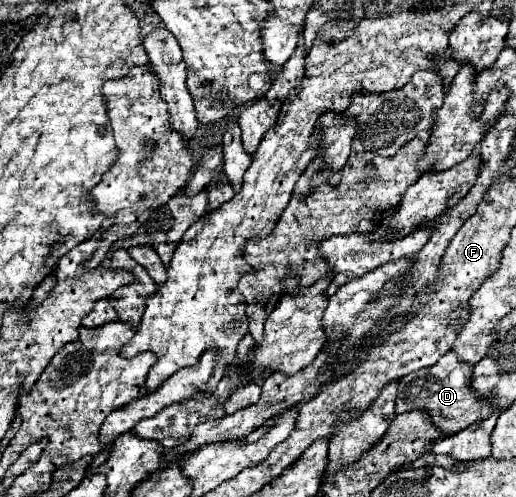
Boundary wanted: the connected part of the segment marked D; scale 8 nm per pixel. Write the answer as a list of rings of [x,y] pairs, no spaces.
[[[450,350],[432,368],[422,368],[404,376],[404,398],[396,398],[396,414],[410,410],[428,410],[432,414],[432,420],[436,420],[436,426],[446,434],[460,432],[478,420],[486,420],[494,412],[492,402],[484,400],[484,396],[476,396],[470,382],[472,366],[464,364],[456,352]]]

